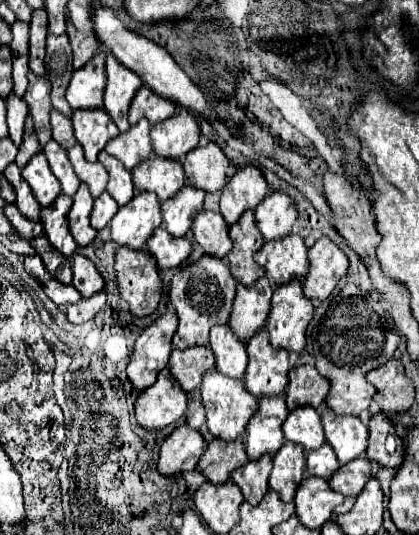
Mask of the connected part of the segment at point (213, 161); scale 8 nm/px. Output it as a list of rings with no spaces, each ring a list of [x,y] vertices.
[[[213,141],[193,149],[185,155],[185,177],[187,181],[203,191],[219,191],[227,183],[227,167],[231,161],[225,157],[221,147]]]

